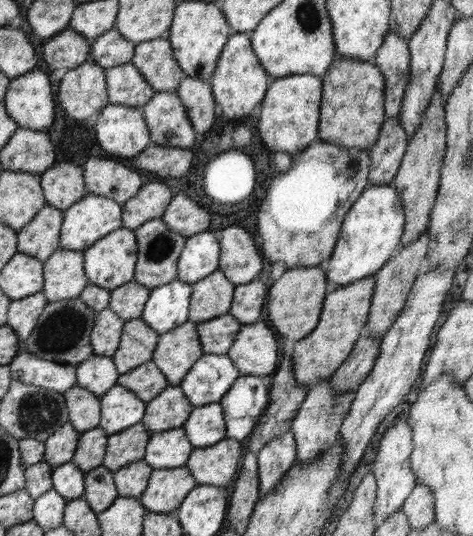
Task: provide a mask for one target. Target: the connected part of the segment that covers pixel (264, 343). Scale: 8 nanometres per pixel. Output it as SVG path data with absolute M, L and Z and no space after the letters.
M266 322L241 325L229 352L241 375L272 376L277 368L277 334Z

